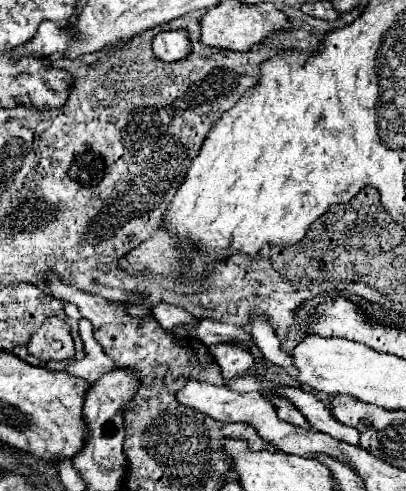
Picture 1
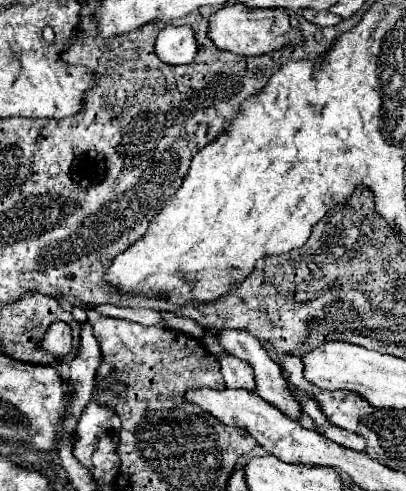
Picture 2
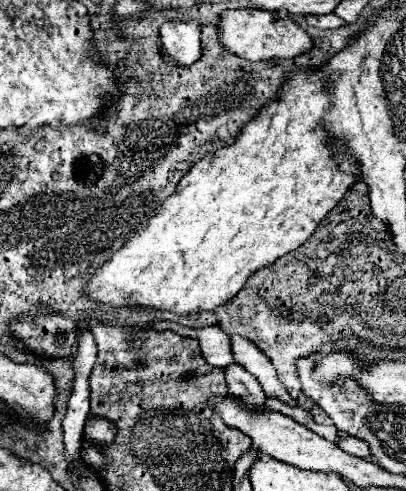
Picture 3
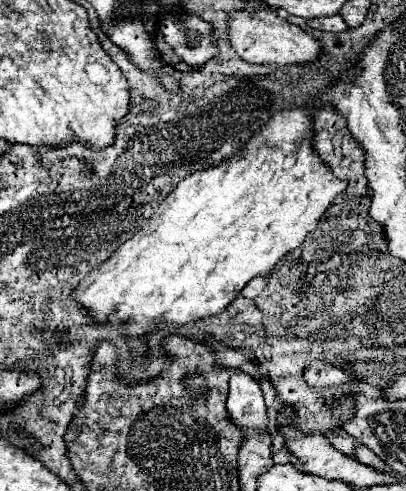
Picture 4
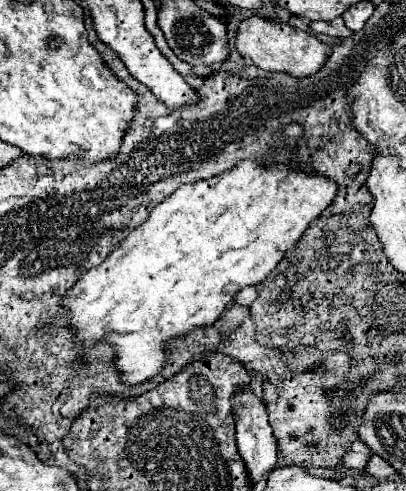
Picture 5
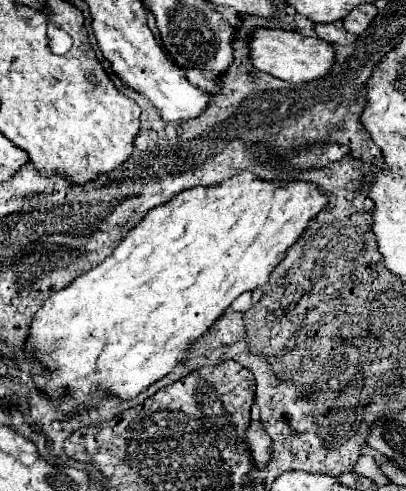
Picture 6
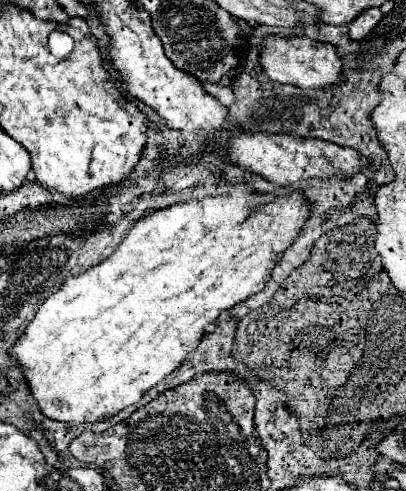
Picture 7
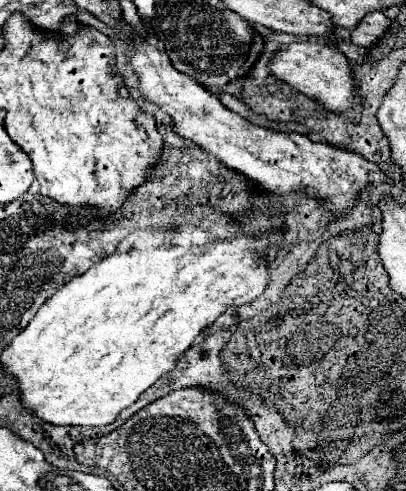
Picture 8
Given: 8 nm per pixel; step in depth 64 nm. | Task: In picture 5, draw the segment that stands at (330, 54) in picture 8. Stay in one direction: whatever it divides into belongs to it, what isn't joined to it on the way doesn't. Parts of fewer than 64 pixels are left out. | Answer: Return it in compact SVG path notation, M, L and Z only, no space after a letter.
M250 16L240 22L240 28L236 32L236 48L242 54L242 58L246 58L250 64L262 70L290 72L296 78L304 78L318 72L330 54L328 46L320 42L316 36L298 30L290 24L274 22L262 16Z

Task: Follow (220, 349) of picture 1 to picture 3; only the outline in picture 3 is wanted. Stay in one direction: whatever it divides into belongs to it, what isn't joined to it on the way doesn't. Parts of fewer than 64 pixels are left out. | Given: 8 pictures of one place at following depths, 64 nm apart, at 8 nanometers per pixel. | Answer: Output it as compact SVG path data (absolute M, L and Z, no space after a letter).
M228 364L224 366L228 394L240 398L248 408L262 408L264 406L264 392L258 380L242 366L242 364Z

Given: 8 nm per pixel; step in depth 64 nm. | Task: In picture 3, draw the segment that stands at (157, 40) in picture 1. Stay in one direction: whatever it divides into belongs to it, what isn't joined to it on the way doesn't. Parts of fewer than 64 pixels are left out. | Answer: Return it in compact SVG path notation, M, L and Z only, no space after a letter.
M166 22L160 28L162 54L178 66L192 66L202 52L198 22Z

